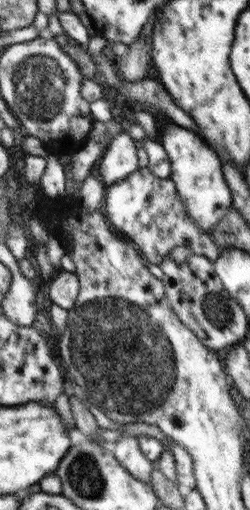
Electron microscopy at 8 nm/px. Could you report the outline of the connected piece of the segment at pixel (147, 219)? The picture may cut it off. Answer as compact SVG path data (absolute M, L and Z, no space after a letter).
M142 167L130 174L128 178L107 187L101 210L107 216L108 223L137 247L147 264L160 265L163 258L176 247L186 247L194 254L206 257L210 262L214 262L221 255L222 249L212 240L208 231L197 226L195 220L185 211L184 203L177 194L174 181L157 178L148 167Z

